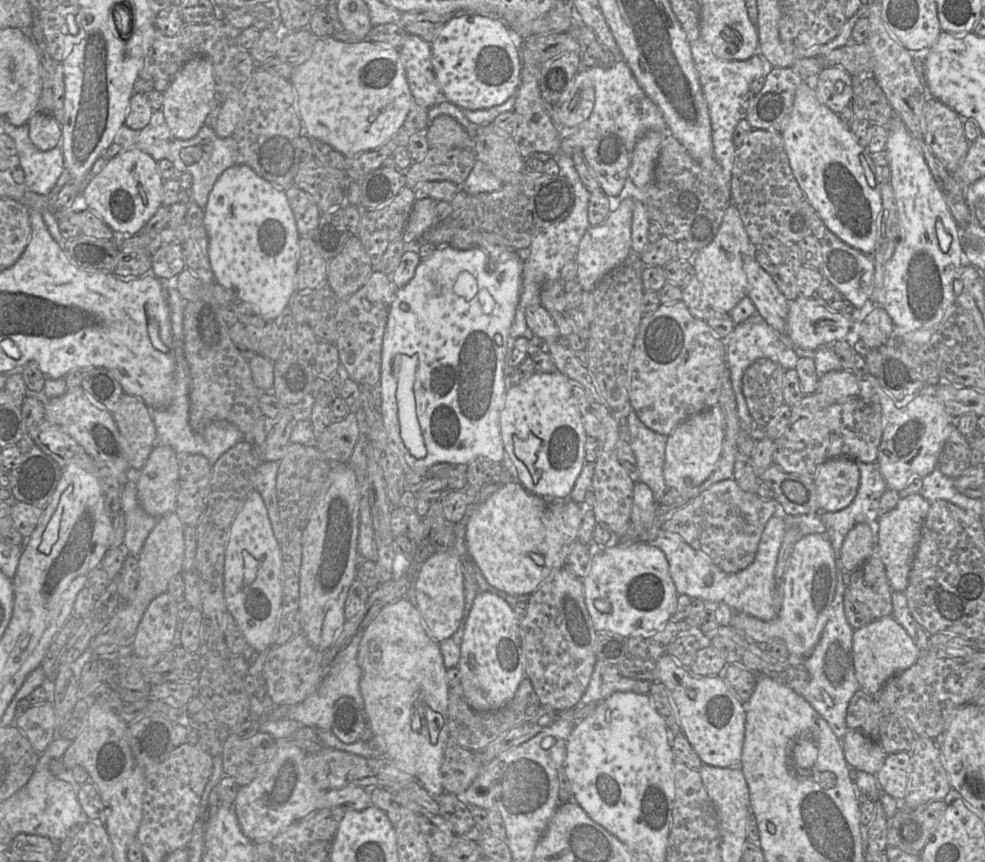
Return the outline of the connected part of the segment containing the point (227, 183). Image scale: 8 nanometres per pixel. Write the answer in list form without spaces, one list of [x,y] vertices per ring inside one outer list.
[[[235,164],[226,169],[216,180],[206,203],[204,210],[204,226],[206,228],[209,246],[208,257],[211,269],[214,274],[215,282],[222,287],[229,289],[235,293],[238,300],[244,301],[250,305],[254,314],[263,317],[266,320],[275,321],[278,317],[284,314],[290,305],[290,302],[296,293],[295,275],[297,271],[299,258],[299,238],[300,234],[297,230],[294,214],[289,205],[288,199],[284,190],[281,190],[272,185],[267,180],[260,177],[248,165]]]

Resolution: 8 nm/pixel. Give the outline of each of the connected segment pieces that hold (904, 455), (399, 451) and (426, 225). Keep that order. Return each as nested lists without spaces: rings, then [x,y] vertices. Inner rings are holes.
[[[869,376],[868,380],[881,405],[883,417],[883,436],[877,462],[887,487],[899,492],[914,477],[923,478],[937,468],[955,419],[935,395],[922,394],[911,401],[898,402],[881,387],[875,376]]]
[[[437,245],[432,255],[426,259],[421,260],[418,264],[413,278],[403,287],[397,289],[394,300],[390,306],[385,332],[382,342],[381,350],[381,377],[379,387],[381,391],[381,416],[388,438],[389,446],[393,453],[399,458],[403,459],[404,463],[415,473],[425,473],[425,471],[438,463],[449,463],[451,465],[467,465],[475,459],[486,459],[493,463],[501,463],[506,456],[505,449],[501,438],[500,428],[500,413],[504,407],[506,392],[508,388],[508,382],[506,382],[505,375],[505,355],[507,351],[508,339],[511,331],[511,327],[515,318],[516,310],[519,304],[520,295],[522,292],[522,273],[523,263],[517,256],[516,251],[505,251],[500,257],[491,257],[488,253],[479,248],[475,247],[469,250],[459,250],[453,248],[450,245]],[[462,272],[471,273],[477,282],[478,291],[477,294],[471,299],[465,299],[457,296],[453,292],[453,285]],[[404,354],[407,356],[417,356],[418,365],[415,375],[415,382],[413,386],[415,404],[416,404],[416,415],[417,420],[421,429],[421,433],[424,439],[427,454],[422,459],[414,458],[407,448],[405,447],[400,437],[400,426],[397,415],[397,402],[396,402],[396,378],[393,372],[393,360],[399,355]]]
[[[423,198],[415,201],[401,236],[404,243],[421,238],[435,225],[437,202],[432,198]]]

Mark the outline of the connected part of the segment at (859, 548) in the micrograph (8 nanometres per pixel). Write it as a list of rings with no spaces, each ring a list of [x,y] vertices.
[[[867,523],[856,524],[846,535],[841,548],[840,561],[844,569],[853,572],[862,566],[874,548],[874,536]]]

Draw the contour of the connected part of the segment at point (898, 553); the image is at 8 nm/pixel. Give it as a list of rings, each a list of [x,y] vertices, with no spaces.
[[[920,493],[901,497],[896,507],[878,519],[878,535],[876,545],[885,565],[886,575],[892,591],[904,592],[909,584],[916,550],[922,535],[922,528],[931,503]]]

